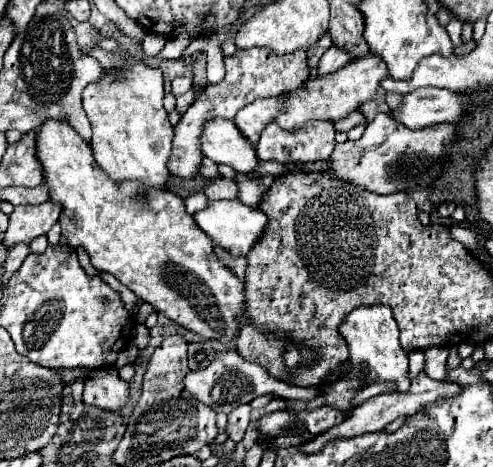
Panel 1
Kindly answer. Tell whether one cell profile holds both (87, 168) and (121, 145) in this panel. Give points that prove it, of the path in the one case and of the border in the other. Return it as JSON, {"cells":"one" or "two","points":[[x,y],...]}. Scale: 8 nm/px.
{"cells":"two","points":[[90,144],[98,167],[101,167],[102,171],[105,171],[109,178],[117,184],[125,184]]}

